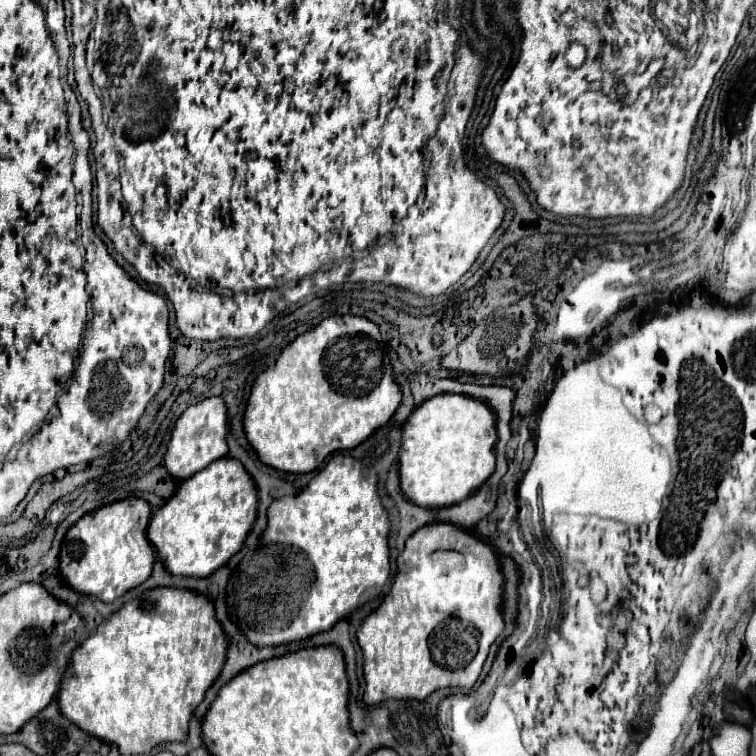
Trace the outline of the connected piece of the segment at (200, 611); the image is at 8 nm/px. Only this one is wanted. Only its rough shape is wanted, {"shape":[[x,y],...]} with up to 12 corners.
{"shape":[[153,588],[71,656],[59,708],[121,754],[185,742],[225,666],[213,602]]}

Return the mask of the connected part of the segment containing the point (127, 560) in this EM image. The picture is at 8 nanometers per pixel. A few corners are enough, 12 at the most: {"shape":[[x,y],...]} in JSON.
{"shape":[[151,506],[85,514],[61,544],[63,580],[113,602],[143,584]]}

